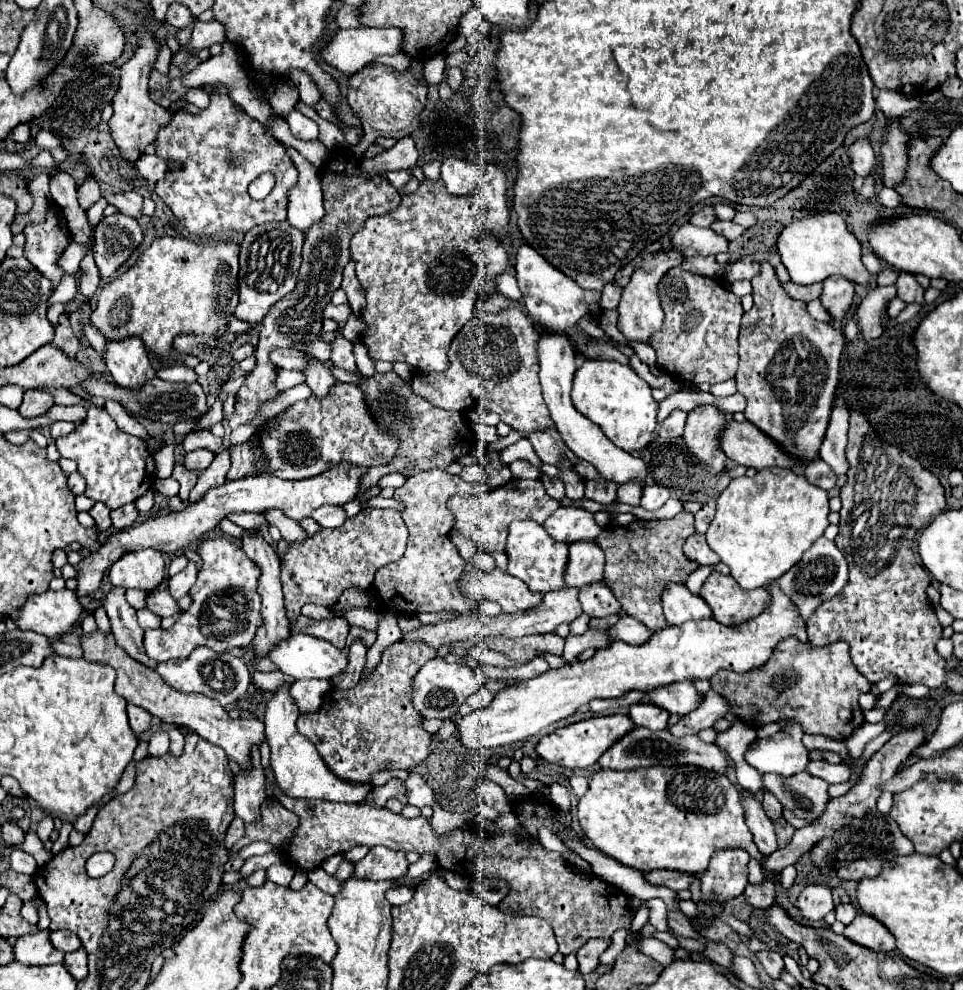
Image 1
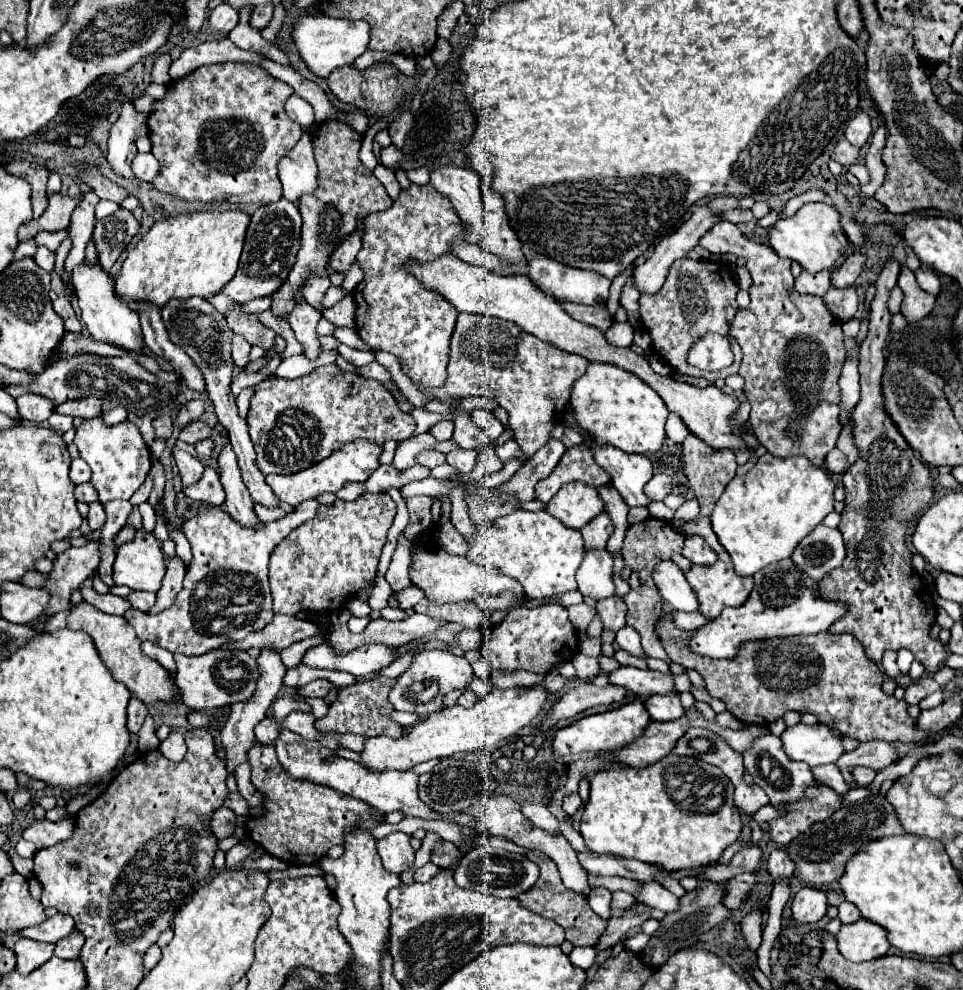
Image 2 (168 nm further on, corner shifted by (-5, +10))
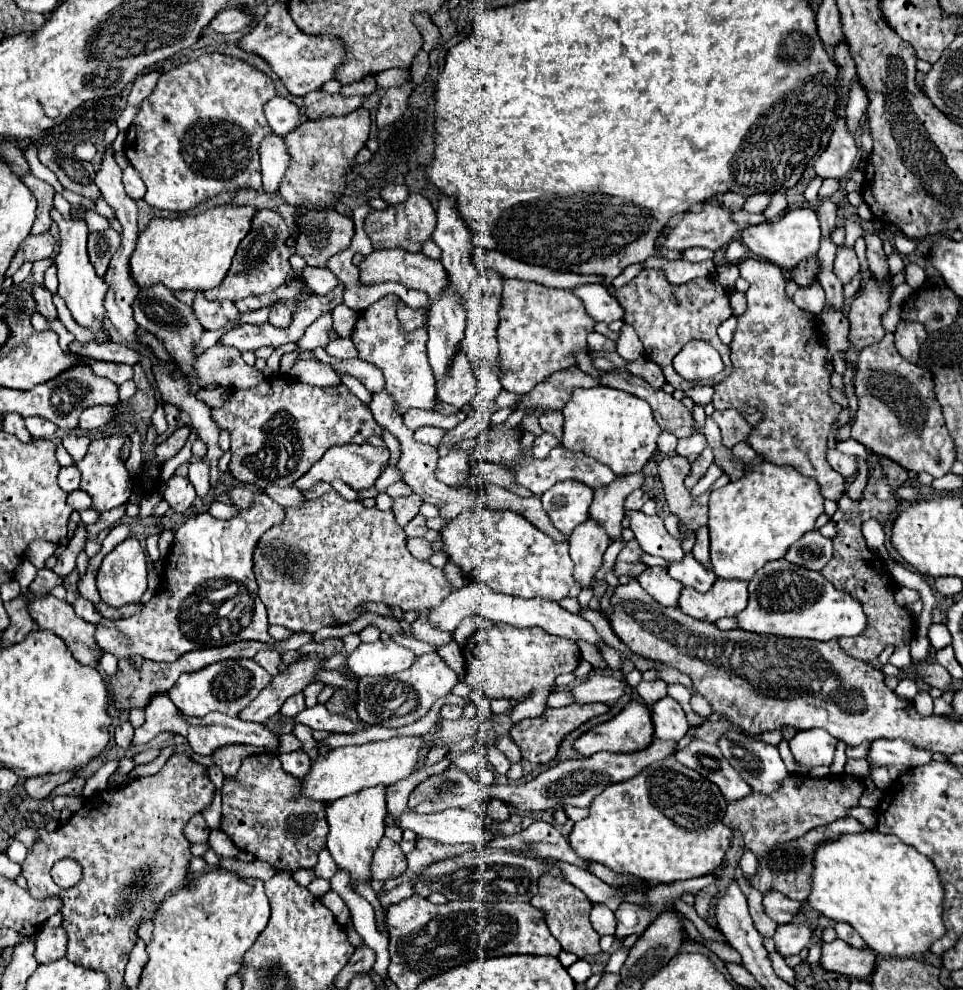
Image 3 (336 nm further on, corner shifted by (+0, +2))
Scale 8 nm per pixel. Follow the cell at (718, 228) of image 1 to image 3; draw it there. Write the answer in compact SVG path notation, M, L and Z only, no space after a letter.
M735 211L735 213L733 213L733 221L737 223L739 229L745 229L745 227L763 223L765 217L763 217L763 215L755 215L755 213L747 213L747 211Z

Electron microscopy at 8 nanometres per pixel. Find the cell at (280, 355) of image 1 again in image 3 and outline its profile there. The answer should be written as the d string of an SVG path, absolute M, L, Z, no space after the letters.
M197 293L193 311L205 329L217 331L221 327L229 327L229 329L241 327L239 321L241 311L235 307L233 301L207 301L203 293Z

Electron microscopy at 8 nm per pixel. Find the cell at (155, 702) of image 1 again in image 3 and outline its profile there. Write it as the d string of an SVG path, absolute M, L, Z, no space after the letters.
M53 595L37 597L33 601L33 619L39 629L49 629L61 639L65 639L73 657L89 667L97 667L103 655L95 641L95 625L79 619L67 601Z

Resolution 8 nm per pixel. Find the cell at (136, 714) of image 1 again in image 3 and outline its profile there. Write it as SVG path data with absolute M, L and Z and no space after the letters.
M123 721L123 723L119 723L117 727L115 727L115 743L119 745L119 747L123 747L123 749L127 749L129 745L131 745L131 741L133 741L133 725L131 725L131 721Z

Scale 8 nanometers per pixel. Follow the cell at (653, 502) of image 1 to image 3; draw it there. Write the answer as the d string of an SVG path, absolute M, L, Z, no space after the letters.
M637 489L637 491L633 491L633 493L627 497L625 509L641 509L641 507L645 505L645 501L647 501L645 491L643 491L643 489Z

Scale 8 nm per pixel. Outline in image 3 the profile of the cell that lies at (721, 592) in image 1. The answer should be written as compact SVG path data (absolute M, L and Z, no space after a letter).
M715 579L707 593L697 593L693 587L683 587L679 609L701 621L715 623L721 617L733 617L747 605L747 581Z

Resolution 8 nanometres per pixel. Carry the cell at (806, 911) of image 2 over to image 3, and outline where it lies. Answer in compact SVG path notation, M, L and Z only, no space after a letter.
M805 921L803 925L779 925L773 935L775 947L783 957L797 955L803 947L807 947L811 937L811 921Z

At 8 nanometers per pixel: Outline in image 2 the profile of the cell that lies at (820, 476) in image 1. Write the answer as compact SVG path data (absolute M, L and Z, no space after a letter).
M834 449L828 457L826 457L826 469L832 473L842 473L846 469L846 455L838 449Z

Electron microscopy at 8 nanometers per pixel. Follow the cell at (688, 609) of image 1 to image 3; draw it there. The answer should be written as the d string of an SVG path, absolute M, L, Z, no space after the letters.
M647 567L647 569L639 575L637 581L639 581L639 583L643 585L643 589L647 589L649 595L651 595L655 601L659 601L661 605L665 605L665 607L677 607L677 599L679 599L679 595L681 595L683 585L681 585L681 581L669 577L667 569L663 569L663 567Z

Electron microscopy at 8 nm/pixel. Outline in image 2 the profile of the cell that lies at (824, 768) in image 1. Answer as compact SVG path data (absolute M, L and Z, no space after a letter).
M866 741L866 743L860 743L858 749L854 749L852 753L844 753L836 761L836 767L854 769L854 767L862 765L862 767L870 767L870 769L874 769L878 773L884 767L892 765L898 759L898 755L900 755L900 749L894 743Z

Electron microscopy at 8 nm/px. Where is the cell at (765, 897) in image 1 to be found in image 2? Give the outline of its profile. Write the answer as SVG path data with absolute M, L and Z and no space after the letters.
M752 873L732 877L730 881L724 883L724 901L722 903L728 909L738 909L752 887L754 887L754 875Z

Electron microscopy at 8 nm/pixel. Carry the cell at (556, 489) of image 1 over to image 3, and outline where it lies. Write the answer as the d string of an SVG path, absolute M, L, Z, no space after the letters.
M543 433L533 443L533 449L531 449L533 451L533 457L535 459L545 459L545 457L549 457L549 451L553 447L557 447L557 445L559 445L559 441L555 437L549 437L549 433Z

